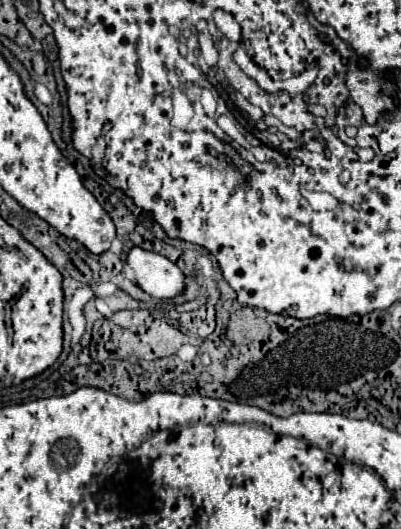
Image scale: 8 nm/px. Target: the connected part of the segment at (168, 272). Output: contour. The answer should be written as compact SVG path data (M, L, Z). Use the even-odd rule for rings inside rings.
M131 248L127 252L127 264L131 266L137 284L153 298L173 298L183 288L181 270L167 258L147 252L143 248Z

